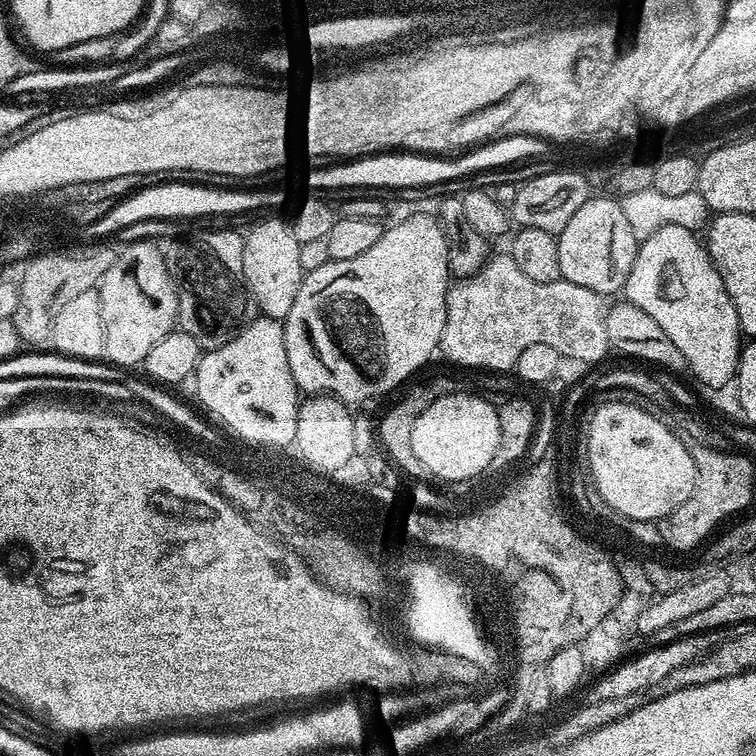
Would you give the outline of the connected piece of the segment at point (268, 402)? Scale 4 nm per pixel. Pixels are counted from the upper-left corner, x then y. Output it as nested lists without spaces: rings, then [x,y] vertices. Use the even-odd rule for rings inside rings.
[[[265,315],[259,319],[249,319],[226,346],[201,355],[194,373],[196,396],[234,435],[249,440],[252,446],[280,450],[296,439],[302,396],[290,374],[283,323]]]

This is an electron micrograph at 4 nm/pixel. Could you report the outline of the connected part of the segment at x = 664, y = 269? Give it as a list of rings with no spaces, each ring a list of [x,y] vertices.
[[[664,225],[645,240],[639,241],[632,273],[626,278],[622,296],[627,303],[650,314],[650,318],[662,326],[666,338],[670,338],[670,342],[682,350],[687,369],[691,369],[710,390],[717,390],[735,381],[736,368],[740,364],[742,333],[734,302],[730,302],[730,294],[726,294],[726,286],[710,258],[705,241],[698,237],[695,231],[683,226]]]

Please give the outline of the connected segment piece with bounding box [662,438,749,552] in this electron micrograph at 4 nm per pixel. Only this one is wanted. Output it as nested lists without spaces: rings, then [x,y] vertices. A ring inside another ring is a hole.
[[[696,438],[689,439],[687,446],[694,458],[696,485],[690,498],[686,498],[686,502],[682,502],[682,506],[672,512],[668,522],[672,524],[665,523],[662,528],[663,543],[669,544],[676,552],[688,552],[696,547],[699,549],[709,539],[716,520],[728,511],[740,507],[748,498],[749,469],[744,462],[744,454],[736,450],[726,452],[727,450],[712,448],[707,442]]]

